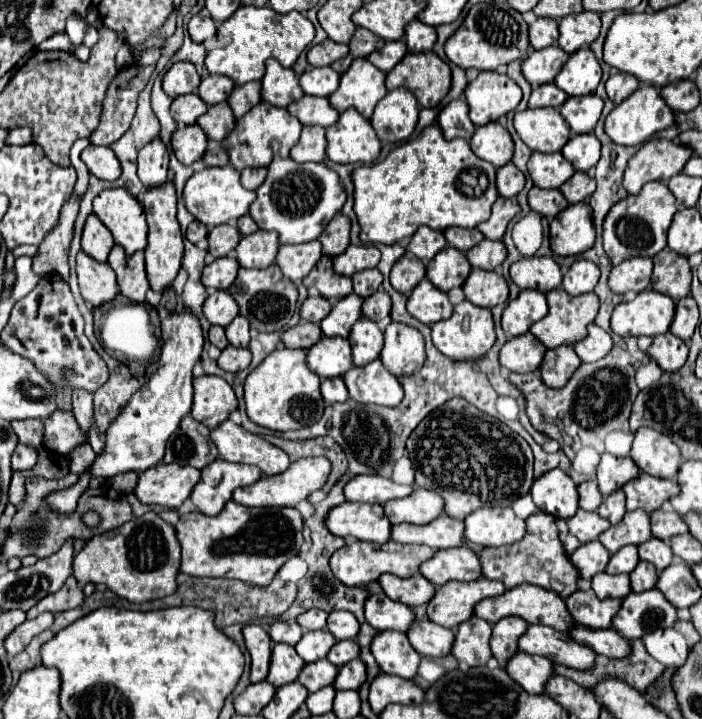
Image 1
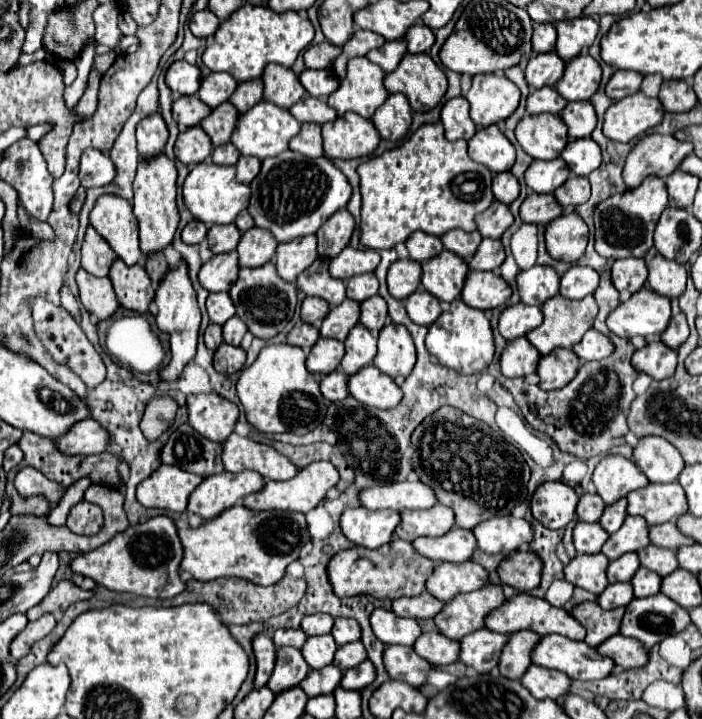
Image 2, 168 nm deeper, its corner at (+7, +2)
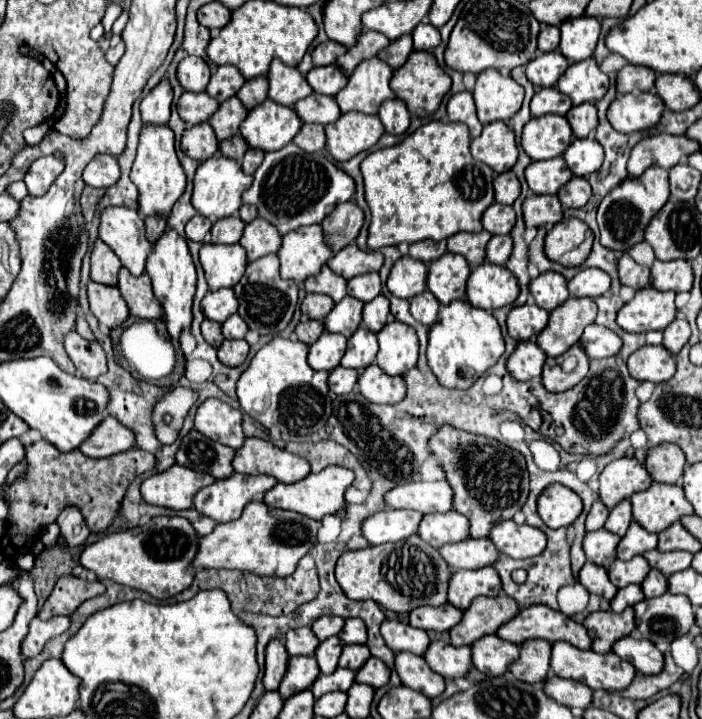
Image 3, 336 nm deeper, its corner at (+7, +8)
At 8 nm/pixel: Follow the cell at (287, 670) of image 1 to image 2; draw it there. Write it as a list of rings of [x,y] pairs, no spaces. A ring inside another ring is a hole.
[[[280,646],[276,652],[276,666],[274,672],[268,680],[268,688],[278,694],[282,690],[288,690],[292,686],[298,686],[306,674],[308,674],[310,666],[306,664],[306,660],[302,658],[298,648],[292,646]]]

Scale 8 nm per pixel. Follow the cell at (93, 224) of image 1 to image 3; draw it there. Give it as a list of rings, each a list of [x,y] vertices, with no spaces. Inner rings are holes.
[[[96,240],[90,262],[92,262],[90,278],[94,282],[106,286],[118,286],[118,270],[122,268],[122,264],[120,260],[116,260],[116,254],[102,240]]]

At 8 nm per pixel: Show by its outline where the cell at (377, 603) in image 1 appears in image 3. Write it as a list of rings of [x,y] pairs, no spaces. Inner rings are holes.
[[[384,620],[380,632],[382,632],[386,646],[394,654],[412,652],[416,656],[424,656],[426,648],[430,646],[430,638],[424,630],[412,628],[410,624],[404,624],[404,622],[398,622],[398,620]]]

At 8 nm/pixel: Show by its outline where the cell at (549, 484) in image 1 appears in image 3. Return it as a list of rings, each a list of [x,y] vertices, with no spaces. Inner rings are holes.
[[[552,484],[540,494],[540,518],[550,528],[570,526],[582,512],[584,504],[576,492],[562,484]]]

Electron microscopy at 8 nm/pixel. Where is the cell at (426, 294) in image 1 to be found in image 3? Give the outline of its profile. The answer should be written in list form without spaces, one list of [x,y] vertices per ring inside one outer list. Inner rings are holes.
[[[428,290],[410,300],[410,314],[424,326],[432,326],[436,322],[438,308],[440,308],[440,302]]]

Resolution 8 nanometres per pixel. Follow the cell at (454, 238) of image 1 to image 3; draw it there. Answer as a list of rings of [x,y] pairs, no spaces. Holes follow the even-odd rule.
[[[482,230],[478,234],[458,232],[448,240],[448,252],[464,256],[472,266],[480,266],[486,258],[486,244],[492,238],[490,232]]]

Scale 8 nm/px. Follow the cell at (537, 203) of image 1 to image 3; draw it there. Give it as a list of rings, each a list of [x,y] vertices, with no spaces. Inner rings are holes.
[[[530,194],[524,204],[524,220],[528,228],[538,228],[546,224],[558,224],[562,220],[562,204],[558,196],[536,196]]]

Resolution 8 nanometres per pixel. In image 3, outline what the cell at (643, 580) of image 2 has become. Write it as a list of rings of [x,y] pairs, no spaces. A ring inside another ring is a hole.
[[[652,570],[652,572],[648,574],[648,580],[644,580],[642,588],[644,588],[646,598],[662,596],[662,594],[666,594],[666,592],[668,592],[668,578],[666,578],[662,572]]]

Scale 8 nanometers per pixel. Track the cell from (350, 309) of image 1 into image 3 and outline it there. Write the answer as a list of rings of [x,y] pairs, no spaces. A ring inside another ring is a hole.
[[[346,296],[326,316],[326,320],[324,320],[326,330],[328,332],[338,332],[338,334],[344,334],[346,338],[350,338],[362,322],[362,306],[364,304],[360,300],[356,300],[352,296]]]

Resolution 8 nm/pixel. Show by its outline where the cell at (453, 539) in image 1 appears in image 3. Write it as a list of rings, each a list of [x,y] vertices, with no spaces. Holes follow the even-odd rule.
[[[468,538],[464,544],[446,544],[440,552],[454,570],[480,570],[498,562],[498,550],[492,540]]]

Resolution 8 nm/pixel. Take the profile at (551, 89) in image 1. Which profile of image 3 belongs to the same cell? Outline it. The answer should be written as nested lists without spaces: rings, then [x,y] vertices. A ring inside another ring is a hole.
[[[540,88],[530,102],[530,110],[534,118],[546,114],[564,116],[570,108],[572,108],[572,100],[568,100],[568,96],[564,96],[558,88],[546,88],[546,90]]]

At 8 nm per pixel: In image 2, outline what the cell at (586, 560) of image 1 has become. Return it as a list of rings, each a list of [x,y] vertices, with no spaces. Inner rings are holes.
[[[602,552],[578,554],[564,566],[564,576],[574,586],[600,594],[608,586],[606,566],[608,566],[608,558]]]

